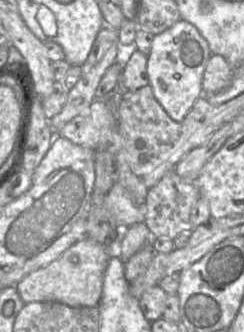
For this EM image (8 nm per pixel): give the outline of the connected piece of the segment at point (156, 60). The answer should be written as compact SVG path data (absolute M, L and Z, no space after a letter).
M182 19L154 36L147 60L149 85L156 100L174 121L183 121L203 94L202 79L211 54L206 39L194 25Z

